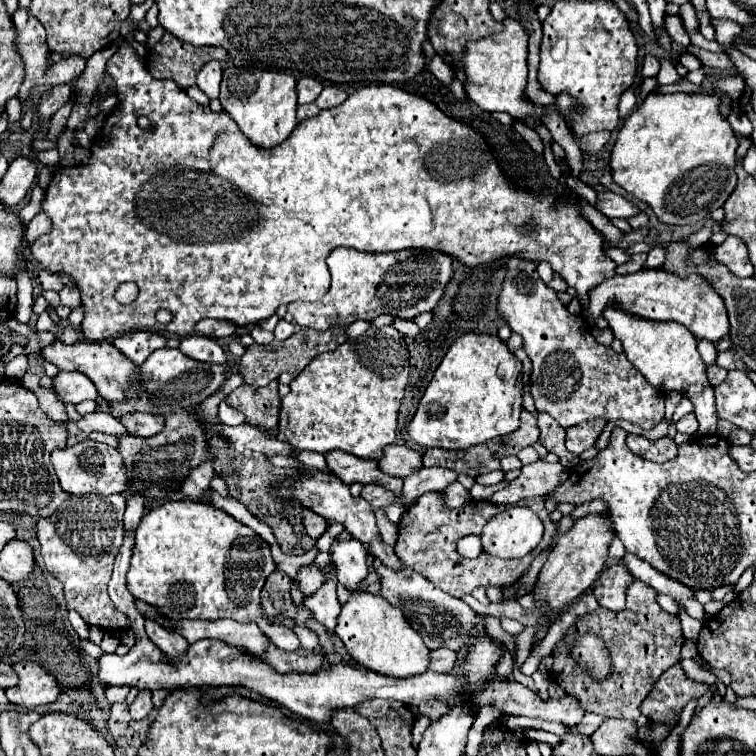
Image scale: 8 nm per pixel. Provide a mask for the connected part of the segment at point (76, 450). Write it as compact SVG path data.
M83 440L75 446L57 448L51 454L51 464L57 472L59 484L65 492L85 496L85 494L115 494L127 490L127 476L123 470L123 458L119 456L117 448L95 442L95 440Z

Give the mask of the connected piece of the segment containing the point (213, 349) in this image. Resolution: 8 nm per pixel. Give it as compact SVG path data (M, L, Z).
M201 334L181 338L179 350L185 356L189 356L193 360L201 360L201 362L225 362L227 360L227 354L217 344L217 340L213 340L209 336L201 336Z

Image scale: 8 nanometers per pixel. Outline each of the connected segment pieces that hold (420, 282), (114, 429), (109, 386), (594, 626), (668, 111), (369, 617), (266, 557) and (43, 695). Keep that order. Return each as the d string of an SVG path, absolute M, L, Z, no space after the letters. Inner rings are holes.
M335 248L327 266L331 272L331 288L317 302L293 302L287 306L287 312L303 328L327 330L331 326L349 326L355 320L375 320L381 314L391 314L399 318L415 318L423 312L431 312L449 278L453 276L451 258L435 250L401 250L371 254L359 252L353 248Z
M91 412L91 414L81 416L81 420L67 420L63 424L65 424L69 434L81 434L81 432L87 434L91 430L113 434L113 436L127 434L123 424L119 420L115 420L111 414L105 414L105 412Z
M55 338L49 346L41 348L37 352L37 356L47 360L47 362L53 362L59 370L79 370L79 372L83 372L97 386L99 394L109 402L123 402L129 388L141 390L141 378L137 378L139 366L135 362L129 362L111 342L77 340L75 344L65 344L59 338Z
M635 580L627 588L627 608L621 612L611 612L605 608L597 608L595 612L589 612L581 616L563 636L561 642L557 642L555 648L555 664L551 668L551 678L559 686L565 688L567 694L573 694L579 698L581 708L585 712L595 712L605 718L625 718L625 720L637 720L641 716L641 702L651 692L657 678L673 664L681 660L681 646L683 646L683 630L679 616L673 616L665 612L657 604L657 590L647 586L641 580ZM593 632L599 638L603 638L609 658L611 658L611 674L605 682L593 682L585 670L577 666L577 660L569 656L569 648L573 642L581 636Z
M653 90L631 112L623 128L619 130L617 142L611 152L613 180L619 186L623 186L629 194L647 202L657 214L657 218L665 224L683 226L707 218L711 210L721 208L725 204L725 200L737 186L735 150L739 142L729 120L721 114L719 104L721 100L717 94L697 94L697 92L661 94Z
M351 594L349 602L341 608L337 618L337 636L343 646L349 650L351 658L361 662L365 668L393 676L393 678L411 678L415 674L423 674L429 670L429 654L425 648L421 634L409 626L403 616L403 610L385 602L385 598L375 594Z
M183 498L163 502L141 518L135 536L131 568L127 572L127 590L135 598L157 606L169 618L233 618L237 622L257 622L263 630L267 630L269 622L263 618L259 592L273 570L275 560L271 556L271 548L257 532L209 502Z
M21 660L13 664L13 670L19 676L19 684L15 688L5 690L9 702L19 704L23 708L35 708L41 704L55 702L61 694L57 680L47 674L37 662Z

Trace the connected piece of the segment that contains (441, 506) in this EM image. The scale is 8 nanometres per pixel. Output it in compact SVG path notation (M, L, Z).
M427 492L419 496L413 506L409 506L409 510L413 510L413 524L409 524L407 520L399 522L399 538L394 551L405 566L425 574L427 580L431 580L435 586L457 598L469 594L473 588L479 586L511 586L529 568L531 560L539 554L539 548L535 548L519 560L501 560L485 552L479 558L469 560L457 552L459 538L467 534L481 534L485 522L503 508L505 506L497 506L487 500L471 500L461 508L449 508L441 492Z

